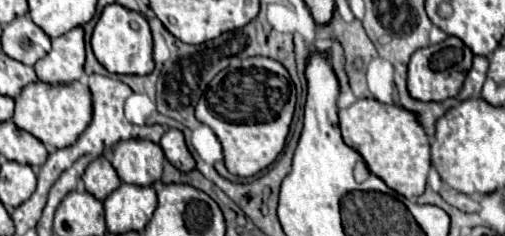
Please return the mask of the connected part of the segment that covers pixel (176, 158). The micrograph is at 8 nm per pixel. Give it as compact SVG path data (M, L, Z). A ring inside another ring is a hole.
M169 128L163 138L161 138L161 148L165 152L165 158L181 172L189 172L195 168L195 160L191 156L191 152L187 150L187 144L185 144L185 138L183 138L183 132L181 130L173 130Z

